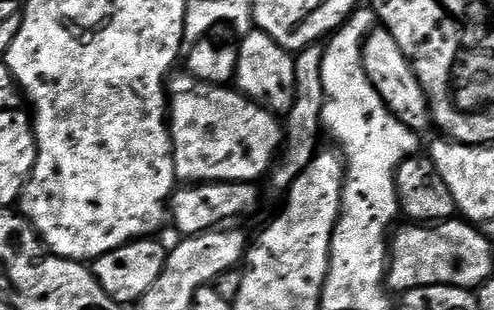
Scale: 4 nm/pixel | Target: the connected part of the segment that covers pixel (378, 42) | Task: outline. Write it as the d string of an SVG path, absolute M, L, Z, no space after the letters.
M372 28L371 34L364 39L363 69L369 75L373 87L377 87L381 99L387 104L391 114L401 119L401 123L405 123L405 127L409 127L412 133L423 135L426 134L427 128L429 130L432 128L431 104L427 101L425 91L409 59L405 59L405 51L397 47L397 39L393 39L393 35L389 35L387 29Z

